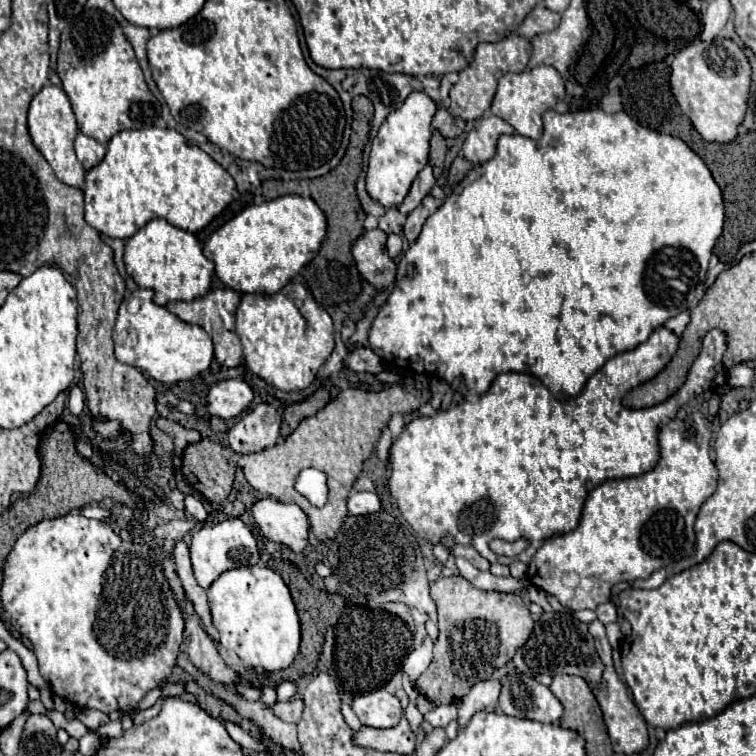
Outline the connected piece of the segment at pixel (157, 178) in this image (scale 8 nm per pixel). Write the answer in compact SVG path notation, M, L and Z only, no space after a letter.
M155 126L141 130L123 130L109 140L105 158L85 176L84 219L99 234L121 240L131 238L151 218L163 218L177 228L197 232L233 200L233 190L235 180L229 176L229 172L199 146L191 146L177 130Z

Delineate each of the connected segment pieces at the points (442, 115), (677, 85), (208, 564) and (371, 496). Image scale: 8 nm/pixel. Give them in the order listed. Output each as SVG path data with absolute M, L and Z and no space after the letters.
M441 106L441 108L437 108L437 114L433 118L433 128L439 130L445 138L457 138L463 132L465 122L455 118L455 116L451 116L447 106Z
M701 40L691 42L675 56L669 82L677 104L703 140L731 142L737 136L737 126L747 110L751 66L735 42L721 40L711 46Z
M227 518L213 526L203 526L191 540L191 562L195 580L201 588L209 588L225 570L241 568L241 566L253 566L259 562L259 550L253 534L239 518Z
M351 492L347 498L347 510L351 516L365 516L379 512L379 498L375 492Z

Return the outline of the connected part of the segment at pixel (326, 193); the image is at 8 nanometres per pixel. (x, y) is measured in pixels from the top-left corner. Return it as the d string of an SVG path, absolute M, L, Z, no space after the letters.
M355 96L353 98L351 144L347 148L347 156L343 156L339 166L333 168L327 176L321 176L321 178L315 178L315 180L279 182L279 194L301 194L301 196L311 194L311 198L319 204L319 208L323 208L323 212L327 216L327 236L325 236L325 240L321 244L321 250L317 252L315 260L311 260L305 266L305 272L303 272L303 278L307 280L307 288L315 296L317 304L321 304L329 312L329 316L335 322L335 332L337 332L335 350L329 356L329 360L321 366L319 380L327 380L331 374L337 374L345 368L345 358L349 354L349 348L341 340L339 328L341 328L341 324L347 316L359 312L375 296L373 288L369 284L363 284L363 278L359 276L359 272L355 268L355 262L351 260L351 244L363 234L363 220L365 220L365 212L359 206L359 200L357 200L357 194L355 194L355 182L357 182L357 176L361 172L361 156L363 156L365 142L369 138L371 118L373 118L371 100L367 96Z

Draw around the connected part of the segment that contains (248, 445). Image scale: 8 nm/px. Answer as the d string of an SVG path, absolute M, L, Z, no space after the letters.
M257 404L249 416L243 416L229 430L229 444L239 454L261 452L269 446L275 446L279 440L281 416L276 408L269 404Z

